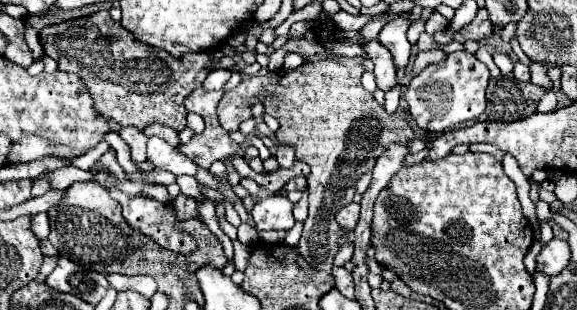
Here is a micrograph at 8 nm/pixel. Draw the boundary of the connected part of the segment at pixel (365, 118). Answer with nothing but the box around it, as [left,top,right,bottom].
[217,58,415,272]

